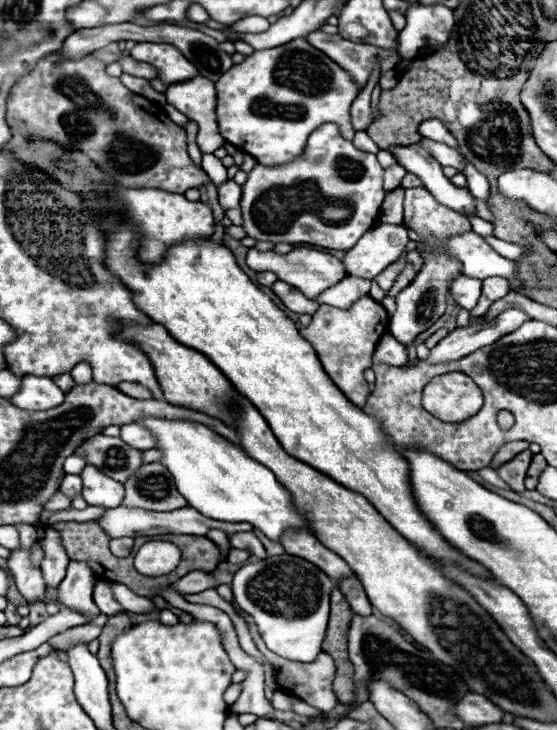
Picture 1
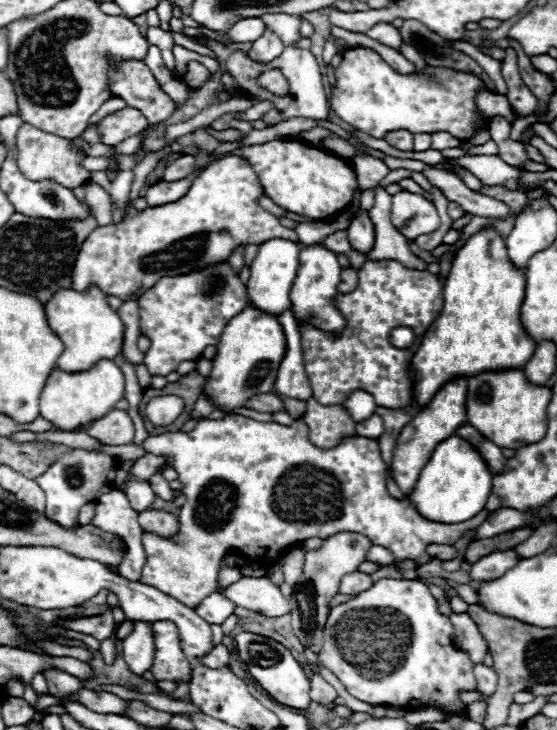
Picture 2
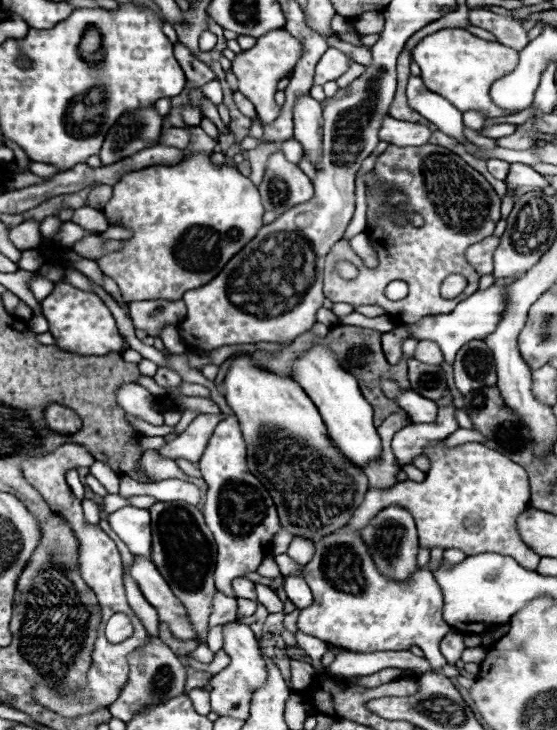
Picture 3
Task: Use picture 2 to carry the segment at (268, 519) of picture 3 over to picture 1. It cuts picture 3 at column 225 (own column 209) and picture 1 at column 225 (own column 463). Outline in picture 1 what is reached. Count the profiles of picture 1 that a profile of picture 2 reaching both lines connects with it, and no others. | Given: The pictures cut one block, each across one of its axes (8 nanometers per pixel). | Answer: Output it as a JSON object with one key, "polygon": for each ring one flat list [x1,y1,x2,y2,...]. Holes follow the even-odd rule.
{"polygon":[[186,506,186,508,178,508,178,510,170,510,170,512,150,512,150,510,142,510,142,508,108,508,104,512,104,516,98,520,98,524,108,532,110,538,120,538,120,536,154,536,154,534,192,534,192,536,206,536,210,530,222,530,226,532,226,536,230,538,236,532,250,532,252,524,244,524,244,522,220,522,220,520,212,520,202,516,198,510]]}

